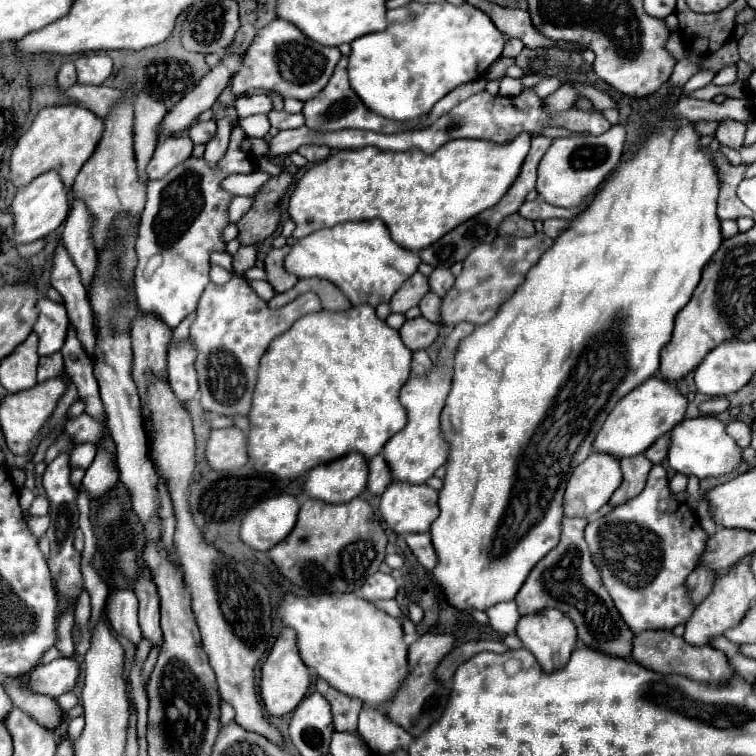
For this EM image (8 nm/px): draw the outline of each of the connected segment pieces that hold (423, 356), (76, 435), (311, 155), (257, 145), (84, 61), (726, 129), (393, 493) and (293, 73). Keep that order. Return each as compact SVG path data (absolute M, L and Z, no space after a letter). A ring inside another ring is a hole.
M419 350L413 354L413 374L419 374L419 376L425 376L427 372L433 370L433 362L429 360L427 352L425 350Z
M77 416L67 420L65 424L65 434L73 440L73 444L83 444L83 442L91 442L97 444L101 440L101 432L103 432L103 424L93 420L91 416Z
M303 146L297 152L301 156L305 156L311 164L317 164L317 162L321 162L321 160L325 160L329 156L329 148L327 146Z
M245 138L245 140L241 142L241 148L243 148L245 152L255 154L255 156L265 156L265 154L267 154L267 146L269 146L269 142L263 140L263 138Z
M105 54L95 56L79 56L75 60L77 66L77 84L103 84L103 80L111 74L111 58Z
M733 120L721 122L715 138L719 140L721 146L729 146L733 150L739 150L743 146L743 138L745 138L745 124L743 122L733 122Z
M393 482L387 486L387 490L381 494L381 506L379 512L387 526L397 534L411 534L411 532L427 532L431 522L439 516L437 508L437 490L425 486L425 484L407 484L407 482Z
M275 18L271 24L255 34L253 44L245 54L243 68L231 80L231 92L239 98L247 90L275 90L284 99L293 98L307 102L317 96L333 76L333 70L341 58L339 48L321 46L309 40L297 26Z

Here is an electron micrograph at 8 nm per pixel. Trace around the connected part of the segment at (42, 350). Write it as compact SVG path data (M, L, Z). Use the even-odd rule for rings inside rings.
M41 298L37 306L39 306L39 318L33 330L39 336L39 356L49 356L63 348L69 320L63 304L57 304L49 298Z

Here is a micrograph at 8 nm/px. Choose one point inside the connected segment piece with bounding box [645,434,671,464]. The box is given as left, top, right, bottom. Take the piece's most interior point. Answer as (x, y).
(657, 453)

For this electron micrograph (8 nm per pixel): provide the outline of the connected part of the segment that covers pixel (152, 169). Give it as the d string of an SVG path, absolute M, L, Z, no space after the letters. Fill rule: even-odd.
M187 134L169 136L169 138L161 140L157 144L157 148L155 148L153 158L147 164L147 176L149 176L149 180L165 176L177 164L181 164L183 160L187 160L191 156L191 150L193 150L193 142L191 142L191 138Z

